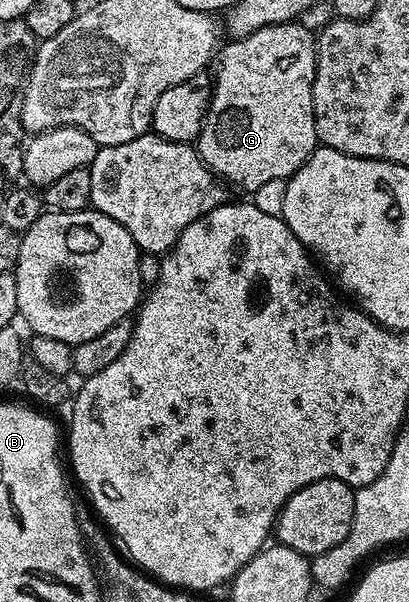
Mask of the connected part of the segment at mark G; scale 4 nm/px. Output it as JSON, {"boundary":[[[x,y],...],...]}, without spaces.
{"boundary":[[[274,24],[248,36],[231,38],[218,49],[213,60],[211,104],[197,141],[199,156],[228,185],[255,192],[274,180],[286,181],[317,147],[313,110],[316,37],[304,24]]]}

